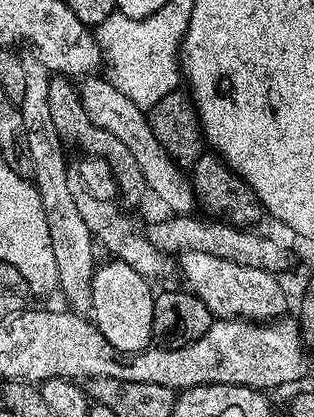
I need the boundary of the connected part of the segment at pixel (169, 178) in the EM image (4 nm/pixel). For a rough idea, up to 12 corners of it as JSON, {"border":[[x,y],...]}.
{"border":[[85,78],[94,125],[134,153],[169,212],[189,214],[192,180],[154,137],[145,108],[107,78]]}

